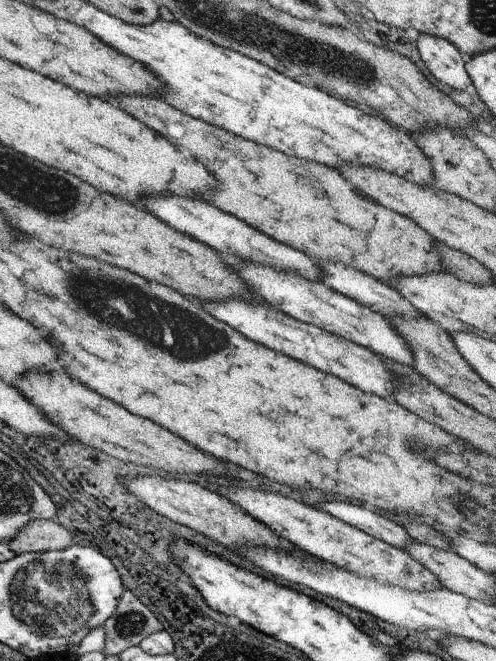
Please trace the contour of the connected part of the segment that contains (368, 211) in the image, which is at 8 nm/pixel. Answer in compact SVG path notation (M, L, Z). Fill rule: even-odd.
M115 96L115 100L117 100L119 108L121 108L123 112L131 114L135 120L139 120L139 122L143 122L143 124L151 122L149 128L155 130L159 136L163 136L163 138L173 138L173 140L175 140L175 142L173 142L175 146L185 146L185 144L189 144L189 146L193 146L193 148L199 148L199 152L201 152L201 156L203 156L203 160L200 161L203 162L203 166L207 168L207 172L213 176L211 188L209 188L201 198L203 198L205 202L213 204L215 208L221 208L221 212L233 214L235 218L243 220L243 222L249 224L251 228L255 228L255 230L267 234L269 238L272 238L281 244L287 244L287 246L295 248L295 250L299 250L299 252L303 252L303 254L306 254L316 262L327 264L339 263L343 266L349 266L349 268L355 268L355 270L359 270L359 272L363 272L363 274L367 274L367 276L371 276L371 278L375 278L375 280L380 280L382 283L388 283L391 278L397 278L397 276L425 276L425 274L429 274L429 272L447 273L447 270L441 266L441 258L439 258L439 254L437 254L435 241L430 235L419 228L411 219L407 218L407 216L401 216L401 214L397 214L397 212L393 212L393 210L389 210L388 208L381 206L381 204L377 204L377 202L371 200L371 198L367 198L367 196L356 191L355 187L339 174L338 169L312 160L285 156L278 150L273 150L272 148L255 144L253 141L239 138L239 136L235 136L232 132L221 130L221 128L217 128L212 124L207 124L202 120L190 117L184 112L164 103L161 99L145 98L145 96Z

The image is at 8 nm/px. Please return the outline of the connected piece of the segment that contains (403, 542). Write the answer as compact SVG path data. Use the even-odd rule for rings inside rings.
M335 500L319 502L316 505L317 508L330 514L333 518L337 518L373 538L382 540L389 546L405 550L413 542L401 524L391 520L387 514L381 514L372 508L361 508L361 506L355 506L349 502Z

